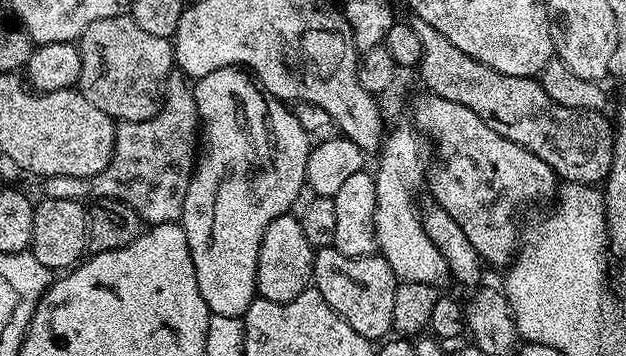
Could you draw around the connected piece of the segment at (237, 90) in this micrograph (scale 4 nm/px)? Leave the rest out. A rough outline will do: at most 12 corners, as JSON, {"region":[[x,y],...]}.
{"region":[[243,69],[195,79],[186,232],[209,311],[243,318],[310,135]]}

